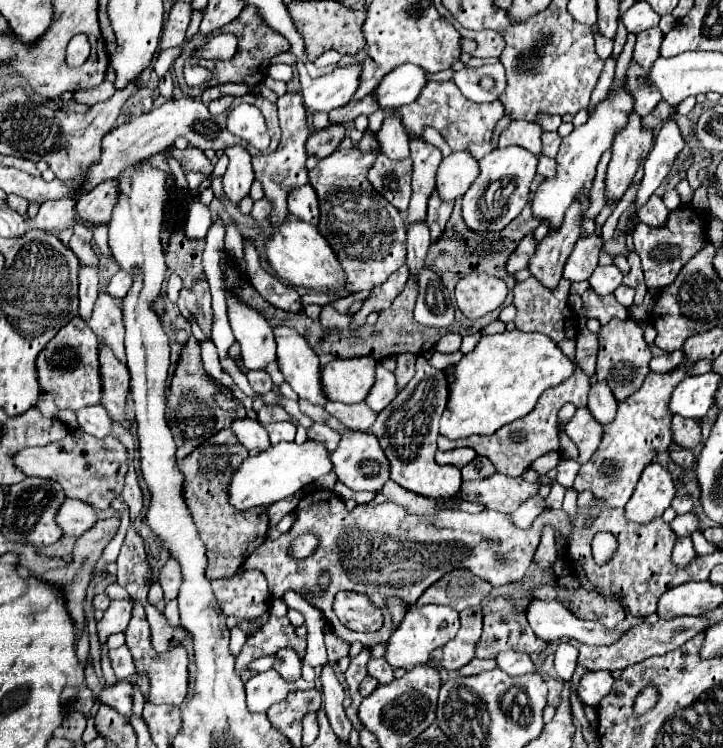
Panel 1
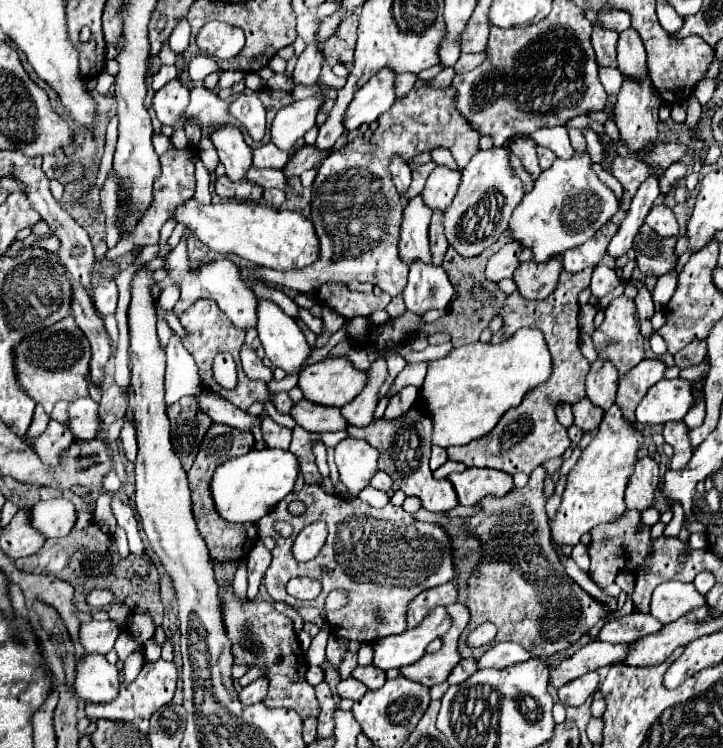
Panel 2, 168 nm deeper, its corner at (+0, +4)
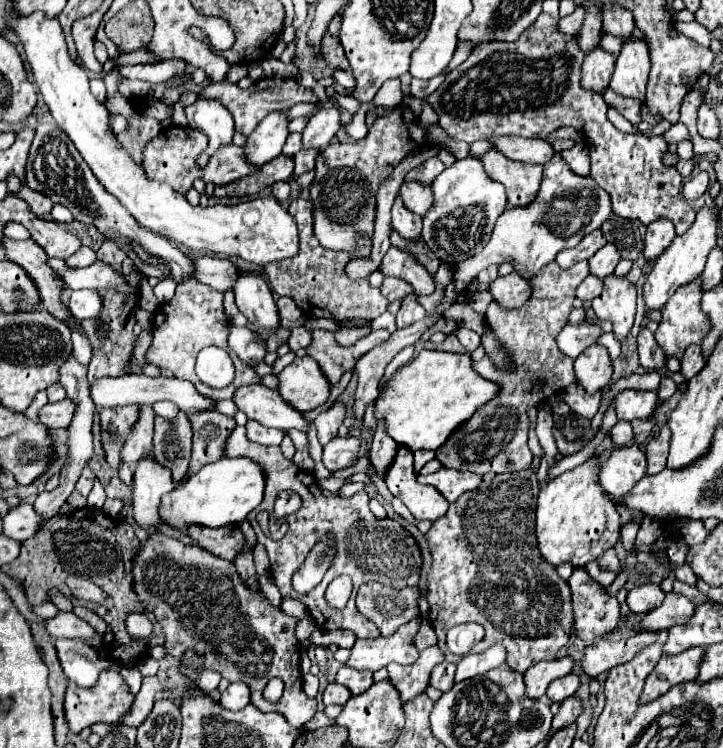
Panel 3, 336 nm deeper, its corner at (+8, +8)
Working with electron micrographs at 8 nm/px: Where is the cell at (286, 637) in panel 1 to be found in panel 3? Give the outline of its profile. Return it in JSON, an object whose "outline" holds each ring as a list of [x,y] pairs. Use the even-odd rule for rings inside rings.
{"outline":[[[163,533],[149,535],[147,541],[141,545],[139,555],[133,563],[133,577],[135,577],[135,591],[147,611],[151,611],[157,623],[163,627],[165,633],[165,647],[173,657],[181,657],[187,647],[197,647],[207,655],[207,669],[217,669],[223,679],[235,683],[247,683],[251,689],[251,703],[261,711],[279,711],[285,715],[291,727],[301,729],[307,721],[313,719],[317,713],[317,701],[309,699],[303,693],[303,681],[299,673],[299,641],[295,637],[297,619],[289,617],[281,609],[273,607],[259,591],[251,591],[243,587],[235,563],[223,561],[209,551],[203,551],[197,545],[183,545],[181,541],[167,537]],[[271,677],[281,677],[285,681],[285,691],[279,703],[267,703],[263,699],[263,687]]]}

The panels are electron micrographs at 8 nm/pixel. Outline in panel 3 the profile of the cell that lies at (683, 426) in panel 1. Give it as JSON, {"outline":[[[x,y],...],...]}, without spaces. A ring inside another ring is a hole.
{"outline":[[[665,425],[659,427],[659,435],[647,445],[647,473],[653,475],[653,473],[659,473],[665,469],[665,463],[667,463],[667,451],[669,451],[669,441],[671,441],[671,429]]]}

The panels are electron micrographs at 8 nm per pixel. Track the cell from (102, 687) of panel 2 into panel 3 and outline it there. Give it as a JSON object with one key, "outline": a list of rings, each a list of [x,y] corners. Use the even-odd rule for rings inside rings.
{"outline":[[[59,639],[55,647],[67,679],[79,687],[93,687],[105,671],[105,661],[99,659],[97,651],[81,639]]]}

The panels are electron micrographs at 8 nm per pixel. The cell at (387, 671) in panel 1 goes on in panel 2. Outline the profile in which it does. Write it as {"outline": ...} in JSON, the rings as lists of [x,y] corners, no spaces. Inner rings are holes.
{"outline":[[[367,665],[367,667],[355,667],[353,673],[351,673],[353,679],[361,681],[367,689],[379,689],[383,687],[385,683],[385,673],[373,665]]]}

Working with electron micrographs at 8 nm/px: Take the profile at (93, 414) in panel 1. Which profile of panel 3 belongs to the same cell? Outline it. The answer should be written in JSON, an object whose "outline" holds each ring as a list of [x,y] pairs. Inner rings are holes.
{"outline":[[[65,397],[59,403],[47,403],[39,411],[39,419],[49,429],[67,429],[73,419],[73,409],[75,409],[73,401],[69,397]]]}

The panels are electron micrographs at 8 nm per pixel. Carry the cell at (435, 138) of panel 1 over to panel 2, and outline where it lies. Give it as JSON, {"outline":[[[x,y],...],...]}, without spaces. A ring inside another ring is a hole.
{"outline":[[[439,147],[439,149],[431,151],[431,157],[433,157],[433,161],[435,161],[437,165],[445,165],[445,167],[457,169],[457,163],[455,163],[455,159],[453,159],[453,157],[451,157],[451,153],[449,153],[447,149],[443,149],[443,147]]]}

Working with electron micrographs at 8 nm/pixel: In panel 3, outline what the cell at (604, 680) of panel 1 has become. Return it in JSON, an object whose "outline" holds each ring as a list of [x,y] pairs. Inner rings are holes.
{"outline":[[[571,673],[571,675],[565,675],[561,679],[555,679],[549,689],[547,689],[547,697],[553,701],[553,703],[561,703],[569,697],[573,697],[577,693],[577,689],[581,687],[581,677]]]}

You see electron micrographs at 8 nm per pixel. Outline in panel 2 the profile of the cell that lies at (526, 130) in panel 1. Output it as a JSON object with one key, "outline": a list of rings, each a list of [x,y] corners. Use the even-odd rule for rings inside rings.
{"outline":[[[519,139],[519,141],[515,141],[515,143],[511,145],[511,151],[521,159],[525,171],[527,171],[533,179],[537,179],[537,177],[541,175],[541,167],[539,167],[539,163],[537,163],[535,147],[537,147],[537,145],[535,145],[535,141],[531,141],[531,139]]]}

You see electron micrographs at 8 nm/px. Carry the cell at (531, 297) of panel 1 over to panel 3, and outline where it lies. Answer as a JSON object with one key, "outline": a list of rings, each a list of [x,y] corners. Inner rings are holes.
{"outline":[[[555,261],[549,263],[547,267],[543,267],[543,271],[539,271],[539,275],[535,275],[531,279],[533,285],[533,293],[529,297],[529,301],[525,305],[521,305],[519,309],[505,309],[501,307],[497,301],[491,301],[487,307],[487,325],[491,327],[491,331],[497,337],[503,337],[503,349],[507,351],[509,357],[509,369],[499,369],[495,367],[495,363],[489,357],[483,357],[479,363],[475,363],[475,371],[479,371],[485,377],[495,377],[497,383],[503,383],[503,391],[491,401],[487,403],[487,407],[483,407],[483,411],[479,411],[479,415],[473,415],[463,427],[459,427],[459,431],[455,431],[455,435],[451,435],[451,439],[447,439],[447,443],[443,447],[437,449],[437,459],[443,463],[443,467],[447,469],[459,469],[459,471],[475,471],[475,473],[517,473],[521,469],[527,469],[531,465],[531,451],[527,445],[529,439],[529,417],[527,417],[527,409],[529,407],[539,407],[545,399],[549,399],[551,395],[559,393],[561,389],[577,383],[575,379],[575,371],[573,371],[573,359],[563,355],[555,343],[557,335],[561,333],[561,329],[567,323],[567,317],[573,309],[573,299],[575,299],[575,289],[579,287],[579,283],[589,275],[589,261],[579,261],[575,263],[569,271],[561,269]]]}

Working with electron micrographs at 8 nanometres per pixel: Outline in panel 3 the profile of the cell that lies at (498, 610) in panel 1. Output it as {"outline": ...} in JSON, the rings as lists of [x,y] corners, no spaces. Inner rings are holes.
{"outline":[[[523,469],[517,473],[497,475],[491,483],[467,491],[455,503],[449,505],[449,511],[433,521],[427,531],[429,549],[433,555],[433,569],[429,573],[429,607],[431,623],[439,639],[439,647],[445,653],[445,659],[453,663],[455,655],[447,649],[445,635],[451,627],[475,621],[485,627],[483,641],[471,651],[479,653],[489,645],[503,643],[507,647],[507,665],[515,671],[525,673],[531,665],[539,661],[555,659],[555,653],[567,645],[569,631],[575,625],[571,589],[567,581],[557,575],[557,569],[543,559],[537,547],[535,535],[535,507],[537,507],[539,483],[533,469]]]}

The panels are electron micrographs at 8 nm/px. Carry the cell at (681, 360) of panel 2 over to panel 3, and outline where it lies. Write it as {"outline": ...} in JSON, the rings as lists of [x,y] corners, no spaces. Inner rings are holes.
{"outline":[[[699,345],[687,347],[687,351],[681,357],[681,375],[685,379],[691,379],[703,369],[703,365],[705,365],[705,359],[701,357],[701,347]]]}

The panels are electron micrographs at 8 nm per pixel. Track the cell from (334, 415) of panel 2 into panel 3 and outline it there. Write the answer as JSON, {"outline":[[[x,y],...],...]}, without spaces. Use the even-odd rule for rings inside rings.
{"outline":[[[265,385],[239,387],[235,391],[233,401],[249,419],[255,419],[267,427],[275,427],[281,431],[287,431],[287,429],[307,431],[309,429],[309,421],[301,415],[301,411],[291,407],[279,395],[279,391],[267,389]]]}

